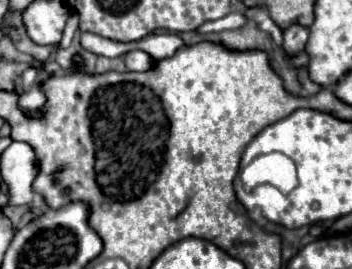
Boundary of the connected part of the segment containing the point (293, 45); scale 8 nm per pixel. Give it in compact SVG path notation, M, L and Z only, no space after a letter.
M298 24L290 26L288 30L284 30L284 42L282 42L284 54L288 58L300 54L304 50L304 46L306 46L306 40L308 40L308 30L306 28L302 28Z

